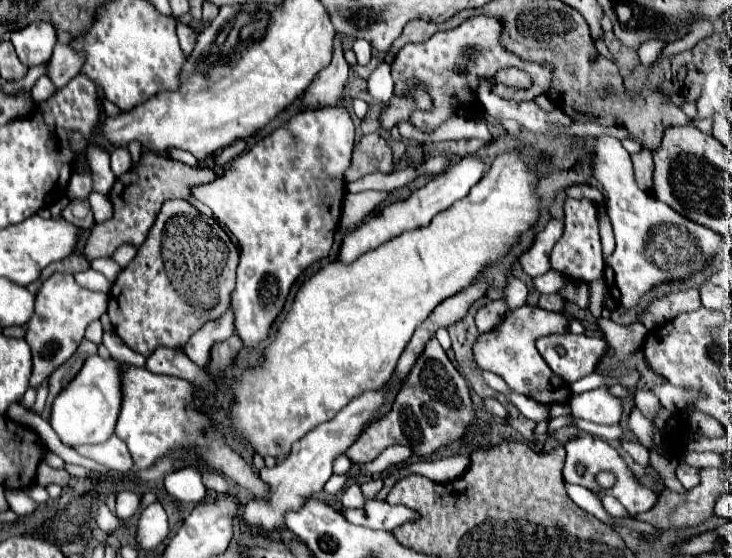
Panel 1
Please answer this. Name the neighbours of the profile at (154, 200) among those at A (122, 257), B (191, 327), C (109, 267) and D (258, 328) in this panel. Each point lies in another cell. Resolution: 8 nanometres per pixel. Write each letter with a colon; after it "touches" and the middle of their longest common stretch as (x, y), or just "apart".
A: touches (123, 244)
B: touches (157, 215)
C: touches (101, 257)
D: touches (200, 184)

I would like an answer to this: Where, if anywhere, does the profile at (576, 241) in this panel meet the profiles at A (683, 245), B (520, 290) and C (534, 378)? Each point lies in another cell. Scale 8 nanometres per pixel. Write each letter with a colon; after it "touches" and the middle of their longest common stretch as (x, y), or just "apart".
A: touches (603, 268)
B: apart
C: apart

